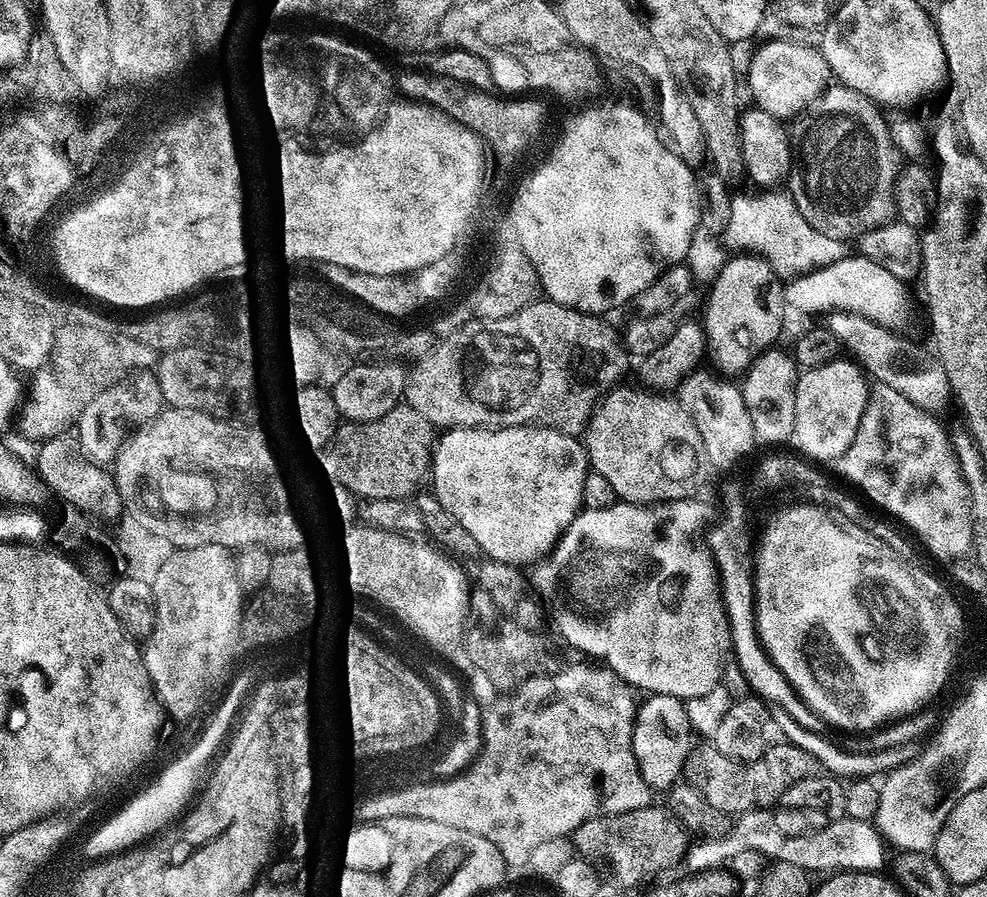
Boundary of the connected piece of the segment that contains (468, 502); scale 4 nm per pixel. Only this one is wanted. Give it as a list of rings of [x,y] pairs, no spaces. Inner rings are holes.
[[[525,426],[522,428],[450,428],[439,437],[435,443],[435,451],[432,453],[432,471],[430,488],[442,507],[478,542],[481,553],[489,560],[506,562],[517,566],[535,565],[537,562],[545,559],[556,547],[561,536],[567,531],[568,527],[576,520],[576,516],[585,507],[584,505],[584,487],[590,473],[588,462],[588,449],[577,437],[567,436],[564,432],[559,432],[553,428],[542,428],[539,426]]]

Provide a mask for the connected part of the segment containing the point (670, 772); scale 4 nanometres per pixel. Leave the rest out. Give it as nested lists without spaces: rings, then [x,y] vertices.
[[[659,694],[649,695],[647,699],[636,711],[634,754],[645,782],[657,793],[664,794],[684,776],[684,764],[694,747],[694,729],[685,701],[679,700],[677,696]]]

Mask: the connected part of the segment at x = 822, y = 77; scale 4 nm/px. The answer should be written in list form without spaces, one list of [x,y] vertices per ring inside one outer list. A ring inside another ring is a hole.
[[[769,38],[769,40],[766,41],[765,44],[762,45],[756,53],[753,54],[752,61],[750,61],[748,64],[748,82],[746,78],[746,88],[748,92],[749,90],[752,91],[753,96],[756,98],[756,100],[754,100],[755,107],[762,109],[763,112],[765,112],[766,114],[770,114],[771,116],[776,117],[776,119],[781,122],[788,122],[788,119],[790,119],[791,116],[798,115],[797,117],[799,117],[801,114],[807,113],[809,109],[811,109],[813,105],[815,105],[816,101],[819,100],[820,97],[828,91],[830,87],[830,81],[833,79],[832,71],[828,68],[826,58],[823,57],[820,48],[816,46],[813,46],[813,48],[811,48],[811,46],[808,44],[800,43],[801,41],[799,39],[778,40],[775,38]]]

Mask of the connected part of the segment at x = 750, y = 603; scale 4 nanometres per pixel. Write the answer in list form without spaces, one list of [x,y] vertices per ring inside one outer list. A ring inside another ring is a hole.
[[[720,548],[720,560],[716,563],[716,570],[718,584],[722,589],[724,611],[728,613],[730,652],[735,662],[742,668],[751,691],[756,696],[758,694],[762,699],[769,700],[768,704],[771,707],[781,707],[782,710],[786,710],[786,714],[806,730],[820,736],[825,735],[824,719],[814,710],[810,710],[810,706],[806,706],[804,699],[797,694],[794,686],[782,674],[780,667],[768,657],[768,651],[760,642],[760,634],[756,631],[756,586],[754,584],[748,588],[748,580],[744,580],[744,576],[750,575],[744,572],[744,564],[740,564],[740,560],[732,560],[732,556],[728,556],[728,552]]]

